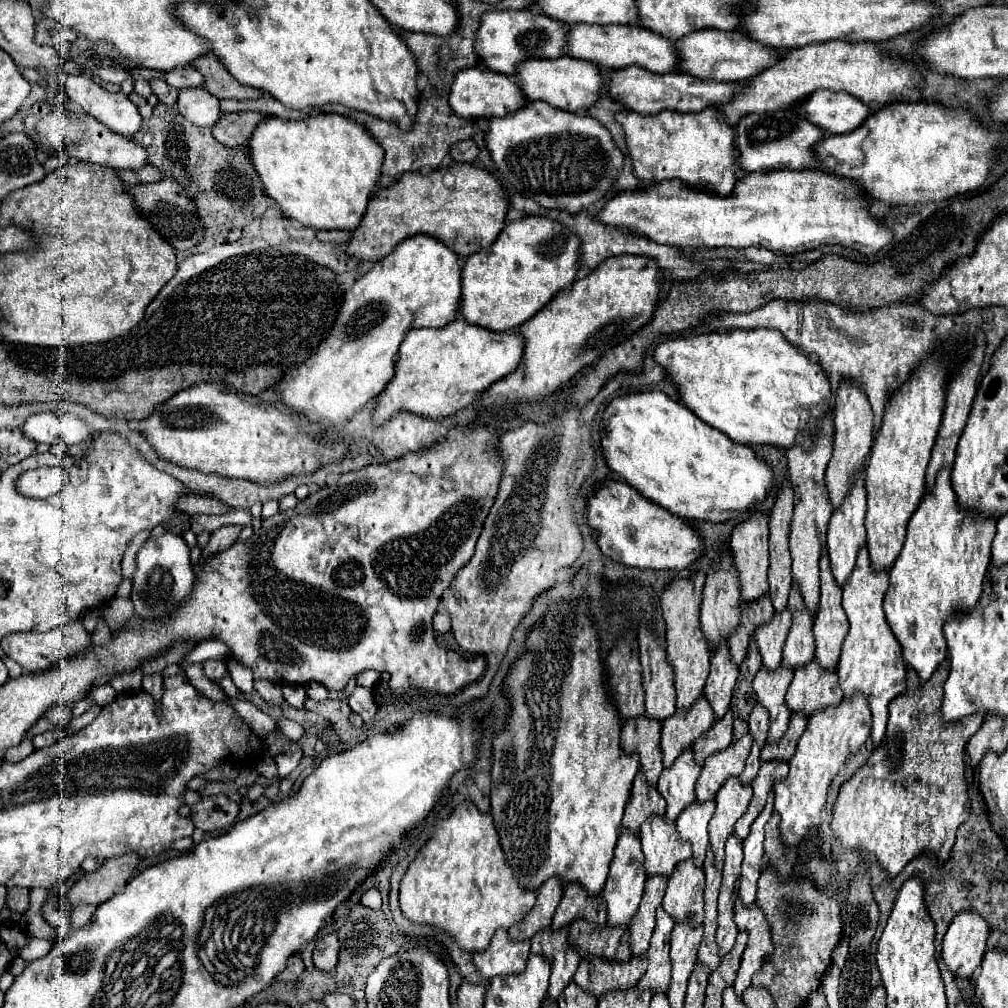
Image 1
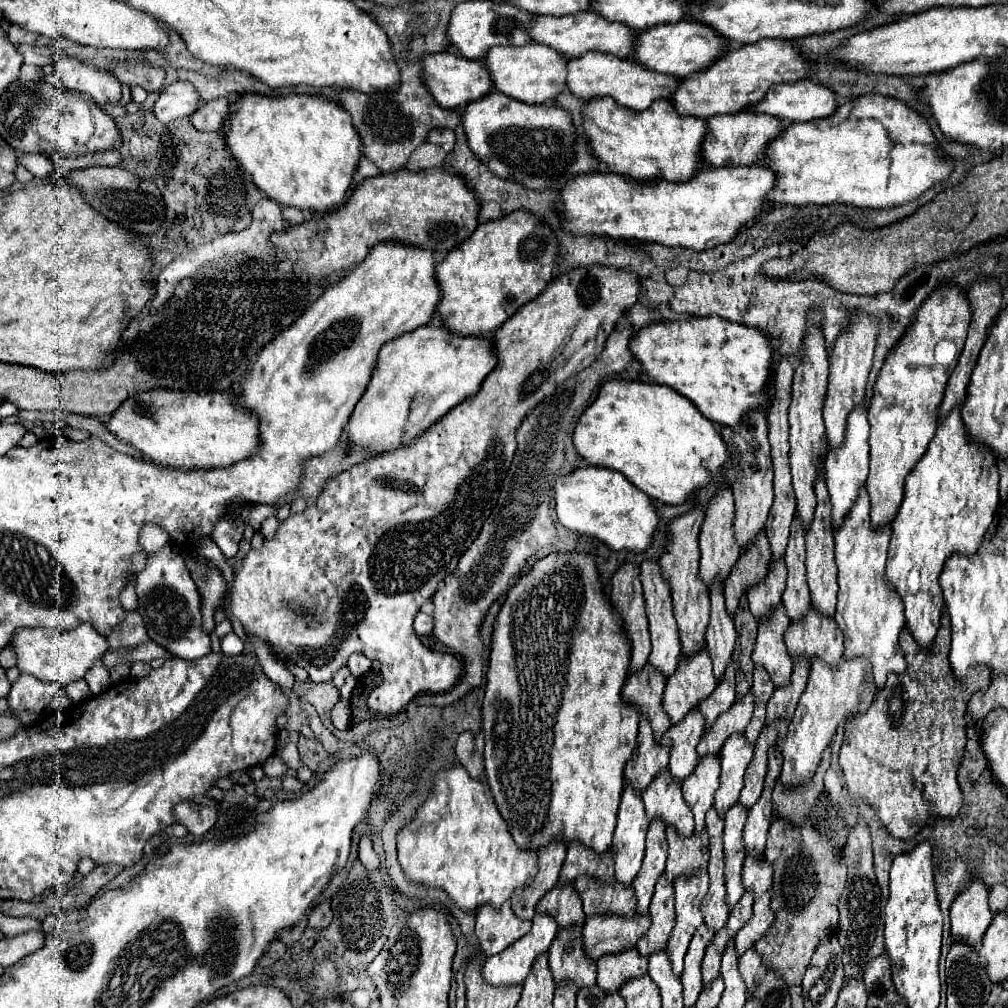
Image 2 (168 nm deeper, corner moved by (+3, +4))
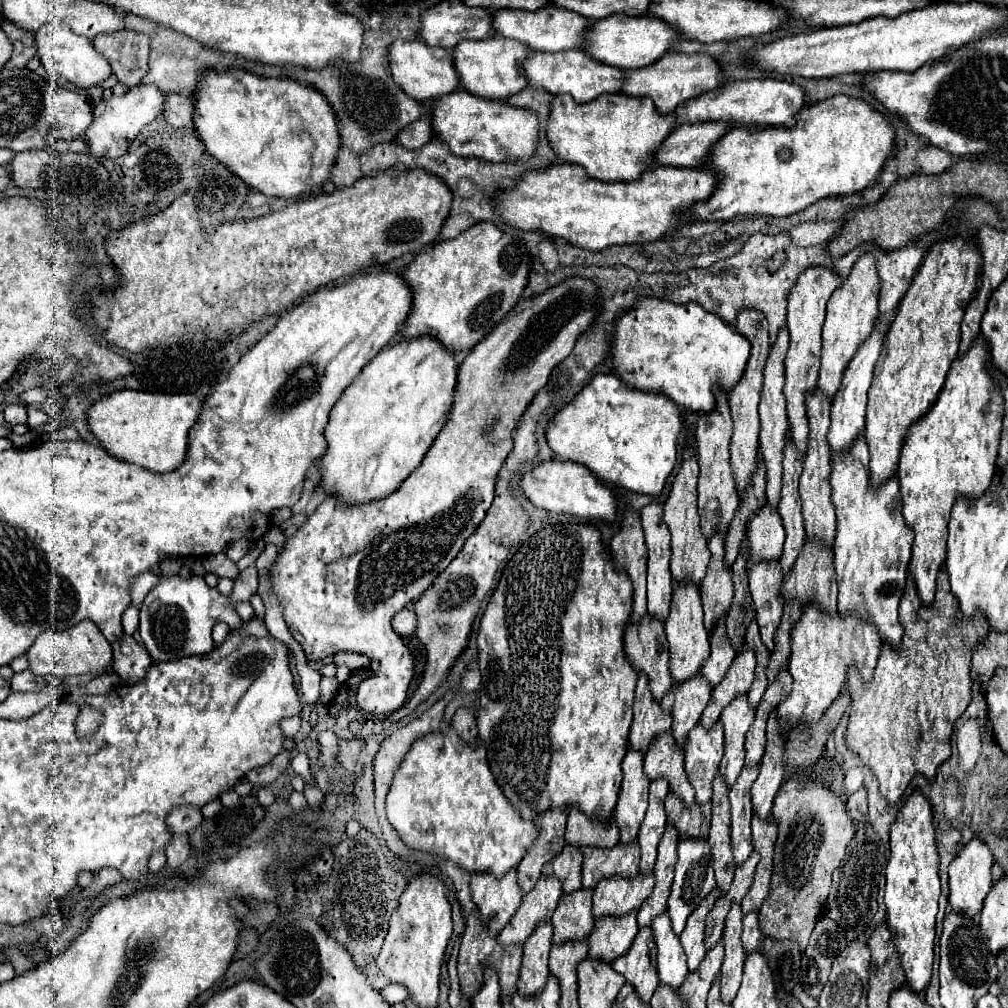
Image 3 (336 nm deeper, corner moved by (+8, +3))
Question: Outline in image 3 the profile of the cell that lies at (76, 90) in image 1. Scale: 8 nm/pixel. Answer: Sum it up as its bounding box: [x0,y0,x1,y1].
[35,22,111,88]

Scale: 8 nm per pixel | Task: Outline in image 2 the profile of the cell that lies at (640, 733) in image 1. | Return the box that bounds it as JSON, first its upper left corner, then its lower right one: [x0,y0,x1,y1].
[622,665,670,741]

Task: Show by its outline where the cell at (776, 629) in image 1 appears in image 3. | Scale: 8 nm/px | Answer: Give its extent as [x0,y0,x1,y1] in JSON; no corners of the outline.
[747,502,785,568]

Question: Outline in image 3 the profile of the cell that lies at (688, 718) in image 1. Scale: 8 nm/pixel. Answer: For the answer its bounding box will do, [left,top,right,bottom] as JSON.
[665,582,709,682]

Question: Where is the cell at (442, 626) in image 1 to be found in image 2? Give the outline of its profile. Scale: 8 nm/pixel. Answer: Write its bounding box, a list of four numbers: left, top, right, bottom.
[414,611,434,635]

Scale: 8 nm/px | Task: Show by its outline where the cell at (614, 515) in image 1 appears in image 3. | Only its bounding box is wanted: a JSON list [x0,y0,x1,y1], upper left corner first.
[519,460,617,522]

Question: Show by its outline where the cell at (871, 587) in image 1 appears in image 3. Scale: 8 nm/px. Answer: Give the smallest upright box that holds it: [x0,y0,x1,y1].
[831,434,913,644]

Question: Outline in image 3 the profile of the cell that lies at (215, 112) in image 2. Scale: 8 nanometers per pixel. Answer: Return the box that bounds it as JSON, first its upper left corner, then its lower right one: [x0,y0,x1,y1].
[163,94,193,126]

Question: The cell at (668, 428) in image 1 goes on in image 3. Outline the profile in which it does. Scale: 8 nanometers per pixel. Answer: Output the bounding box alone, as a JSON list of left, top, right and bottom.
[545,374,681,494]

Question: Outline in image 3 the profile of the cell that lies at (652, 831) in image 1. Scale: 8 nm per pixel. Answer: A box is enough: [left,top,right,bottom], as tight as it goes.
[645,730,695,806]

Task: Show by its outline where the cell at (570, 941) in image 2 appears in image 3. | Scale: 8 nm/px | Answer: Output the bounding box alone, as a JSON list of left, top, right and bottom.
[553,888,593,944]

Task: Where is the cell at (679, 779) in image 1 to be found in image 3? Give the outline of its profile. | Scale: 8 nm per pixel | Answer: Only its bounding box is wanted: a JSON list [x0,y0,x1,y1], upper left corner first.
[663,672,711,746]

